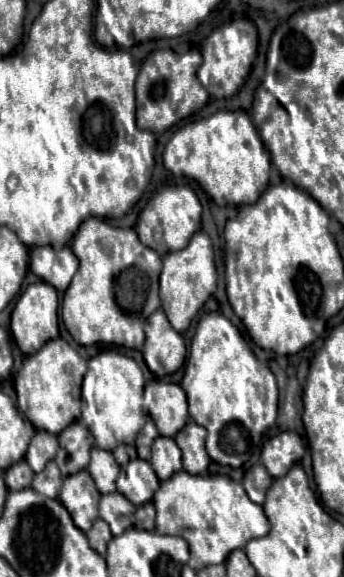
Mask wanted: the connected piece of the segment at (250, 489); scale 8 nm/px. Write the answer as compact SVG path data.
M259 463L253 465L245 473L245 479L243 479L243 487L245 487L249 499L259 503L259 505L265 501L265 493L267 493L271 483L273 483L273 477L269 477L269 473L265 473L265 467Z

